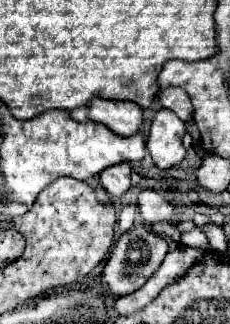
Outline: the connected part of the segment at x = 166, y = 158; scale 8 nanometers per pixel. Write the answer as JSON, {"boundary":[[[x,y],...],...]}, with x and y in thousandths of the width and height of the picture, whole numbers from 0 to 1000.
{"boundary":[[[687,333],[670,346],[635,457],[687,519],[739,519],[800,488],[809,475],[791,451],[800,414],[809,377],[791,377],[757,346],[722,333]]]}

